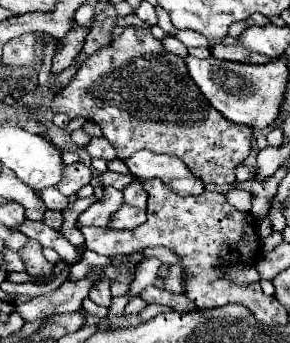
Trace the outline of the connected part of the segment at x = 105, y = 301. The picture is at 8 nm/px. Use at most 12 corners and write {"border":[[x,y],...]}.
{"border":[[96,280],[90,300],[98,306],[110,306],[108,280]]}

